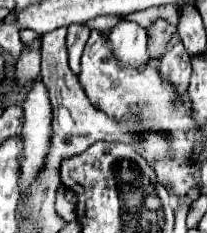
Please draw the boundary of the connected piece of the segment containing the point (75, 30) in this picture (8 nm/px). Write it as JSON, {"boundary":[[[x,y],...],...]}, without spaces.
{"boundary":[[[71,25],[69,33],[67,33],[67,55],[69,55],[69,67],[75,73],[75,77],[79,77],[79,59],[85,47],[85,41],[89,37],[89,29],[83,25]]]}

